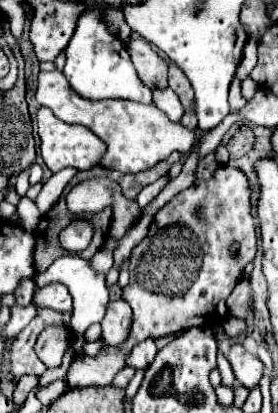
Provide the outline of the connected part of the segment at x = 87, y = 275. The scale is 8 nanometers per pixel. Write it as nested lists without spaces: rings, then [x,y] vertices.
[[[63,255],[63,257],[55,259],[55,263],[45,273],[37,275],[37,287],[43,287],[51,281],[63,283],[73,297],[73,317],[71,317],[69,329],[75,335],[83,335],[89,325],[101,323],[101,319],[105,315],[105,307],[109,303],[109,289],[107,289],[107,283],[105,283],[105,273],[95,271],[91,267],[91,261],[87,261],[79,255]]]

